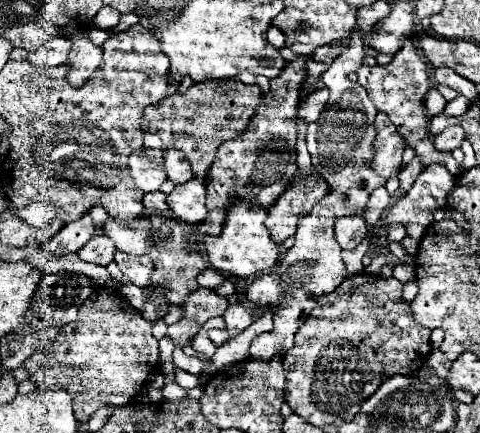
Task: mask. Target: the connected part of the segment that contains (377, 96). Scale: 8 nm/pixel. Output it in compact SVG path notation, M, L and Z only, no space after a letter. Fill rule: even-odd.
M407 38L403 48L393 56L393 62L385 66L361 66L361 70L349 77L350 80L358 82L367 90L371 102L375 108L389 116L389 120L397 126L397 132L403 136L405 144L415 150L415 158L419 158L421 166L427 168L433 162L445 166L451 174L459 174L461 166L455 162L451 154L441 154L433 150L433 138L429 138L429 116L425 110L425 94L429 90L429 66L417 54L417 39ZM407 136L407 138L405 138Z

